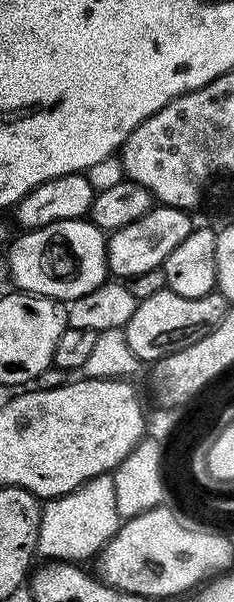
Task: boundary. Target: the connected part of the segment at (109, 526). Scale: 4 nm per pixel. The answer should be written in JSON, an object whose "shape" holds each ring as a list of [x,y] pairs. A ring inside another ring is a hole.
{"shape":[[[110,473],[100,474],[85,482],[79,489],[48,499],[40,516],[38,555],[48,561],[72,562],[74,564],[93,557],[104,549],[110,538],[117,534],[121,519],[116,507],[115,484]]]}

